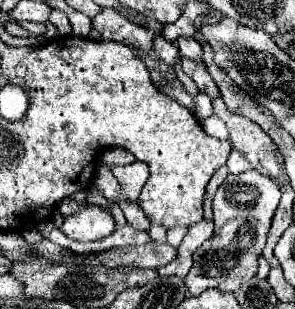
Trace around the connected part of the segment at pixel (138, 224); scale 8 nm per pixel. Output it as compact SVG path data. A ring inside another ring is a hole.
M121 202L121 210L123 210L123 214L125 214L127 222L129 222L135 230L145 230L145 232L149 230L151 222L145 218L145 214L143 214L143 210L139 208L139 204L137 204L137 202L131 202L131 204Z

